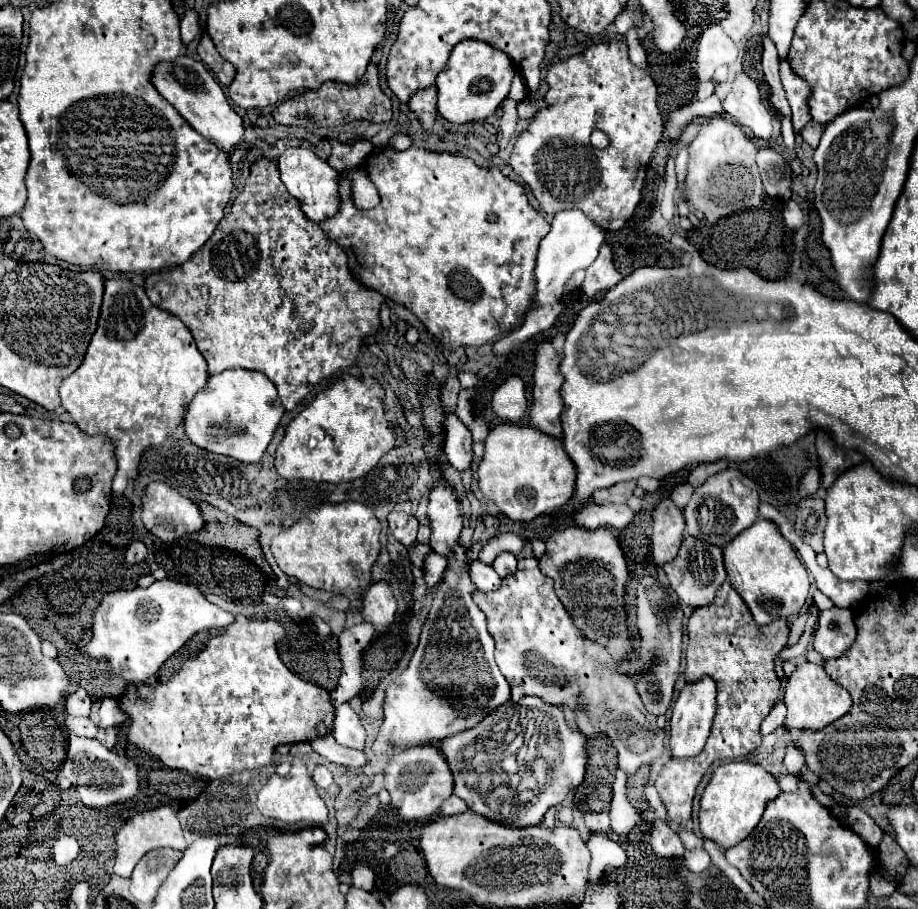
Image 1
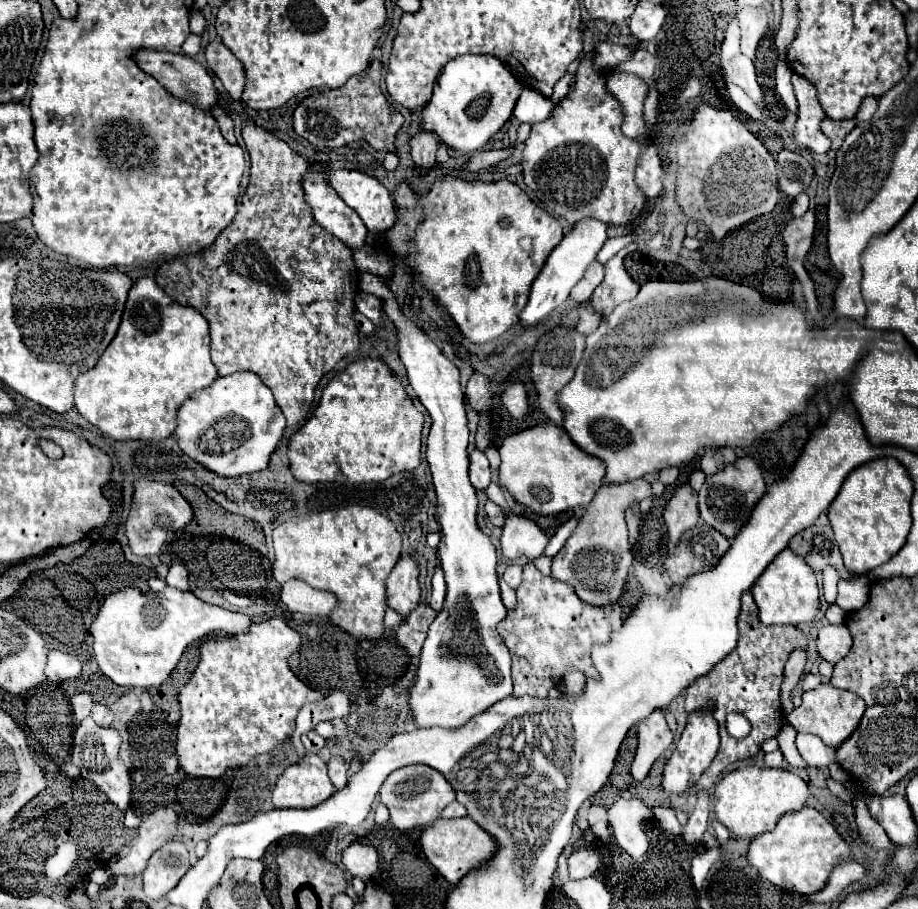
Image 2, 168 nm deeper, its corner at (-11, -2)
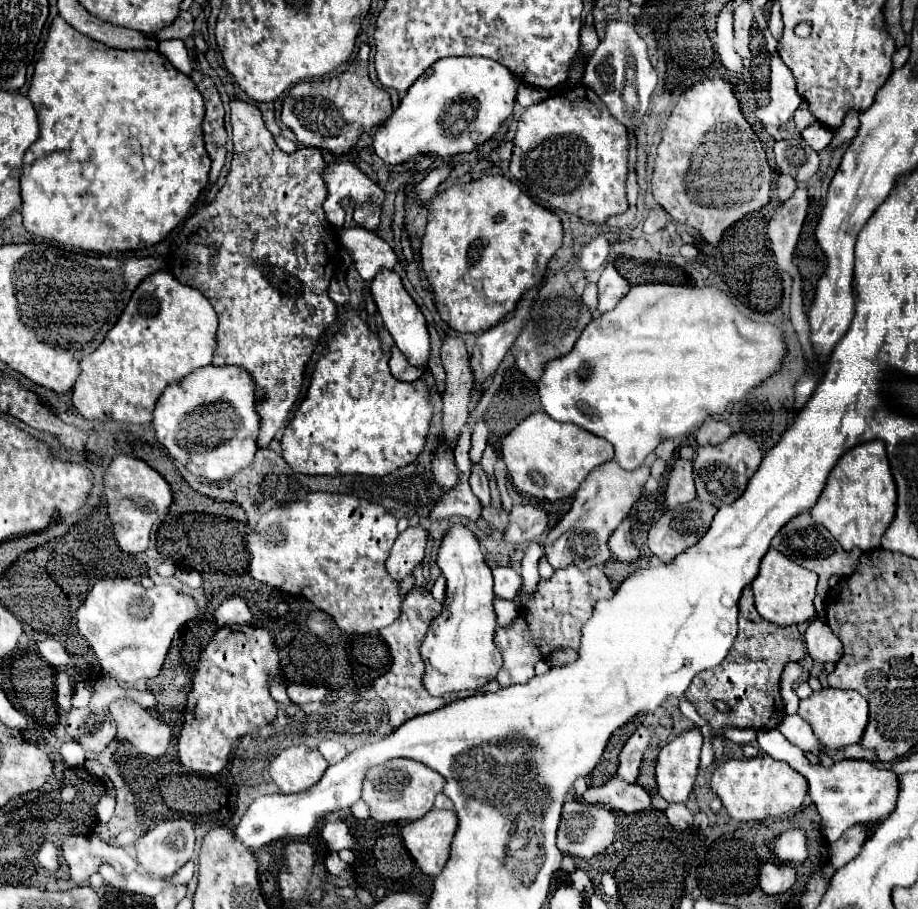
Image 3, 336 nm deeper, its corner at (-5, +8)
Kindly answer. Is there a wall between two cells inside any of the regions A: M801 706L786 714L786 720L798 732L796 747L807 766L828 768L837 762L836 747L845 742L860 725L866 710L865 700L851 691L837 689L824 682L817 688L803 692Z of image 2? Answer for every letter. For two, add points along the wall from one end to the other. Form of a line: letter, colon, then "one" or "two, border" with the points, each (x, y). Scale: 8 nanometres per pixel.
A: two, border (798, 732), (816, 734), (827, 745), (835, 748)

